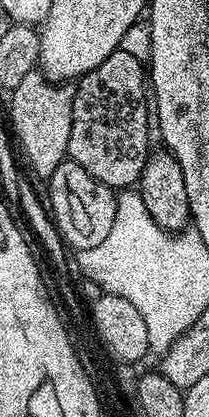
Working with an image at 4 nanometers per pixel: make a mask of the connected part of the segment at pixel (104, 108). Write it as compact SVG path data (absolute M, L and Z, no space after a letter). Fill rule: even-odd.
M120 47L109 55L109 59L105 59L105 63L97 63L93 71L78 78L74 90L68 158L85 167L93 179L105 183L110 189L127 191L138 186L139 176L149 156L147 144L151 141L151 133L153 137L153 117L149 112L149 73L144 62L142 65L127 47Z

